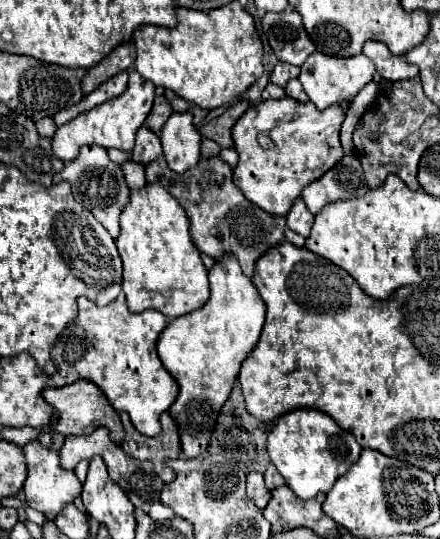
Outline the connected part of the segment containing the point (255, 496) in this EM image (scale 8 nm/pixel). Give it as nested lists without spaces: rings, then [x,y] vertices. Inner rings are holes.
[[[249,472],[247,474],[247,498],[259,508],[263,510],[271,498],[271,490],[265,486],[263,482],[263,474],[257,472]]]

